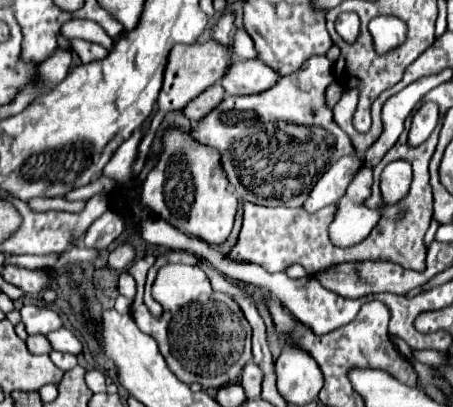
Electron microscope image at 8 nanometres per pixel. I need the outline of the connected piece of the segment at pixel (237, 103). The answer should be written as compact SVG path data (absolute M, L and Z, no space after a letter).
M326 55L310 57L294 75L282 77L274 87L256 95L226 97L208 115L204 115L192 129L190 137L222 155L222 169L234 185L234 191L250 203L266 207L304 207L314 183L322 171L344 155L354 155L348 135L334 123L332 111L324 103L324 91L334 81L332 63Z

